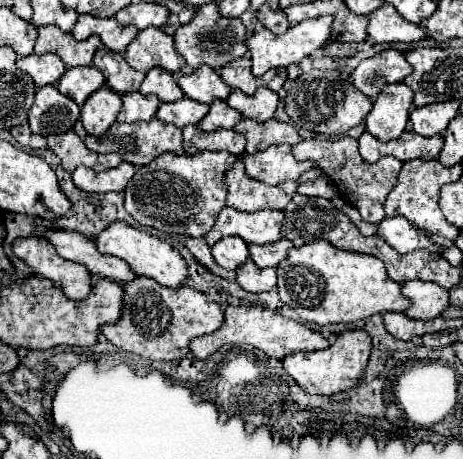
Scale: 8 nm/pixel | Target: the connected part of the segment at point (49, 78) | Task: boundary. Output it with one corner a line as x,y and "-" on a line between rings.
48,53
48,55
28,55
28,57
20,57
16,61
18,69
22,69
24,73
28,73
34,83
38,87
44,87
44,85
54,85
62,73
66,71
66,65
62,63
62,59
54,53

